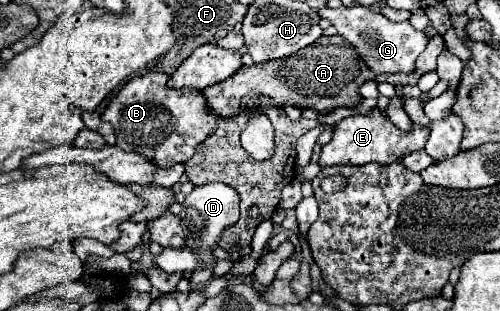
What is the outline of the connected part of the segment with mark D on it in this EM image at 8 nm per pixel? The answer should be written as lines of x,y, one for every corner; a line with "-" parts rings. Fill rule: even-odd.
210,182
210,184
202,184
202,186
196,186
182,202
182,212
180,212
180,218
182,218
182,226
184,230
188,232
188,236
192,238
192,246
196,248
196,252
200,254
200,258
204,258
204,262
210,262
214,256
212,256
212,250
208,246
216,244
222,230
226,226
232,226
238,216
240,216
240,208
238,208
238,194
234,188
226,186
226,184
218,184
218,182

